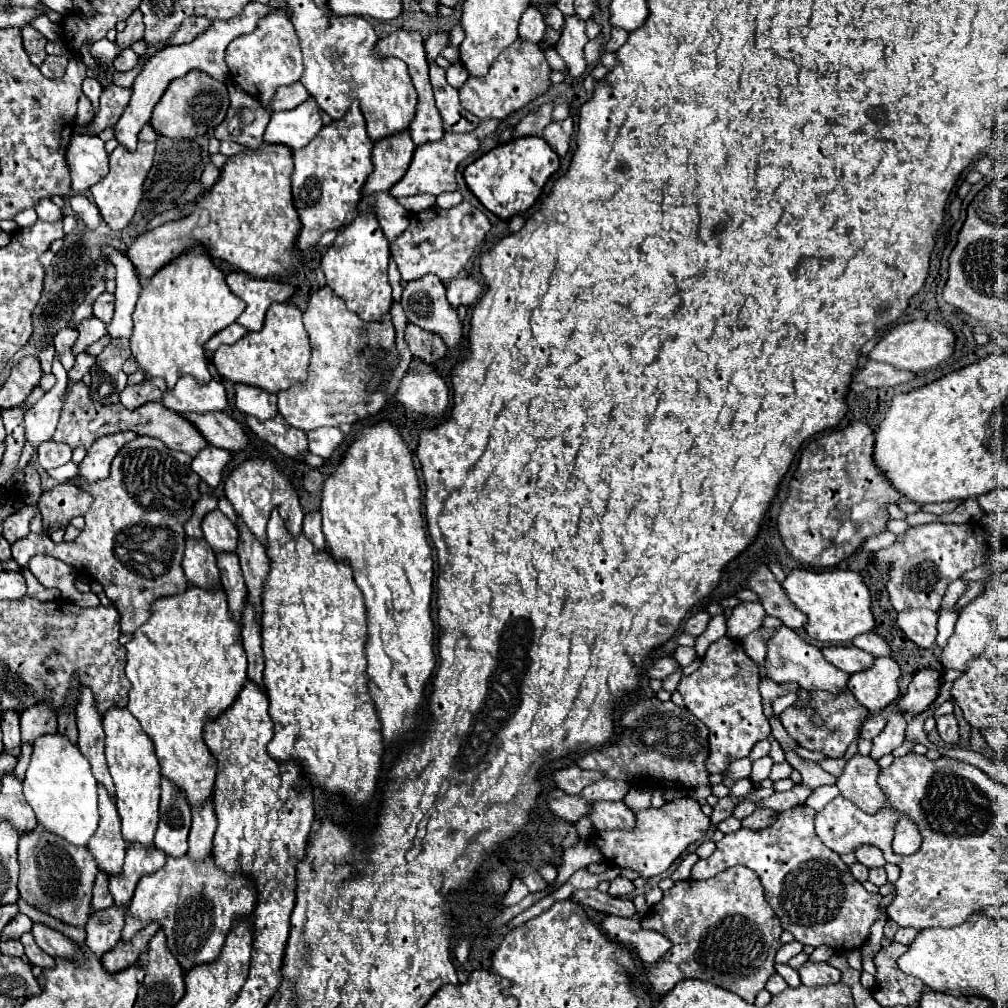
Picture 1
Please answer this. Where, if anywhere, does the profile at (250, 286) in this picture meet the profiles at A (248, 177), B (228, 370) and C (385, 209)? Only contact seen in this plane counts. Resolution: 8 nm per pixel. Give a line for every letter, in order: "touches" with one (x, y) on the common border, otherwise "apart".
A: touches (255, 276)
B: touches (265, 313)
C: apart

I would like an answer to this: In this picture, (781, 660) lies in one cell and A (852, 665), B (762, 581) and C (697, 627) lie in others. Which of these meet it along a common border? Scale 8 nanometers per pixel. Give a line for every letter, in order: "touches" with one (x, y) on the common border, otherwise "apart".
A: touches (832, 664)
B: touches (788, 627)
C: apart

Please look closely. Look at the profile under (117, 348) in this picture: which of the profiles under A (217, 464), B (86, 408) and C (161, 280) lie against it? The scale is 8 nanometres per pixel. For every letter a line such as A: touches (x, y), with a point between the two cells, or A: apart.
A: apart
B: touches (98, 400)
C: touches (130, 347)

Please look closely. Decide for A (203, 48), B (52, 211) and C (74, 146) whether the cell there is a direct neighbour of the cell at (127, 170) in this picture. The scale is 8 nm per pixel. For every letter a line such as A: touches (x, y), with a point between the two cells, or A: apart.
A: touches (128, 150)
B: apart
C: touches (105, 175)

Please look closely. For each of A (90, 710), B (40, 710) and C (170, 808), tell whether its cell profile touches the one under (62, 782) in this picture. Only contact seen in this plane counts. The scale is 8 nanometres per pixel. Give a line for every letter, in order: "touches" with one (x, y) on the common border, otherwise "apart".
A: touches (88, 761)
B: touches (43, 734)
C: apart

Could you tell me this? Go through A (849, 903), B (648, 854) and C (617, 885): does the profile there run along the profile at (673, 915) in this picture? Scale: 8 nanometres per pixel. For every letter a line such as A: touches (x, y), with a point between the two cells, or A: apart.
A: touches (759, 880)
B: apart
C: apart

